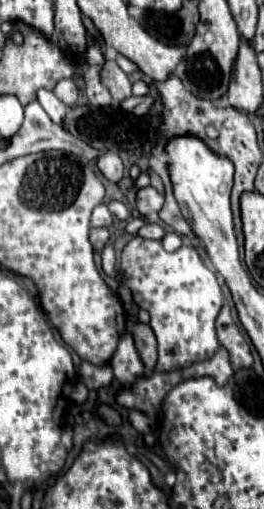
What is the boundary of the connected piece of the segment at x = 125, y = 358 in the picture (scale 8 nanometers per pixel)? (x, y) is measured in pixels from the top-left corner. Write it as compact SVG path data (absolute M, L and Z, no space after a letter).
M123 334L123 340L119 340L119 346L109 366L113 368L113 374L121 384L131 384L133 380L143 376L143 364L129 334Z

